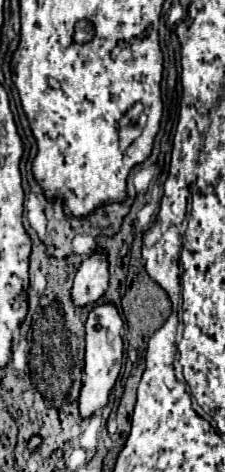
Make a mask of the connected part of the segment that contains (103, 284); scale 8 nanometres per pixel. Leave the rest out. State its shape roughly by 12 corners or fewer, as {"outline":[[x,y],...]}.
{"outline":[[96,248],[78,268],[72,298],[96,302],[108,288],[108,254]]}

